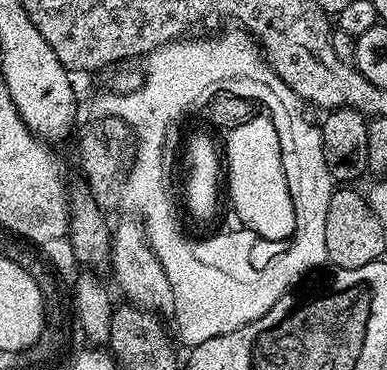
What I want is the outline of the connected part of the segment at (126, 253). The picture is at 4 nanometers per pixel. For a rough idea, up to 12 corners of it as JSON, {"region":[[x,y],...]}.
{"region":[[144,227],[111,231],[112,278],[133,306],[174,315],[174,288]]}

